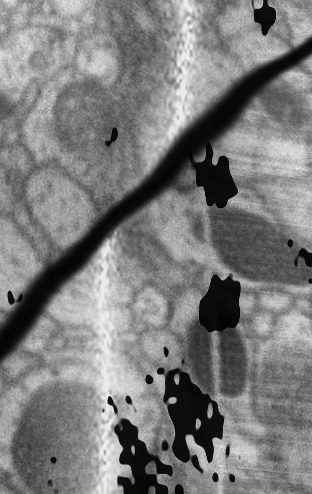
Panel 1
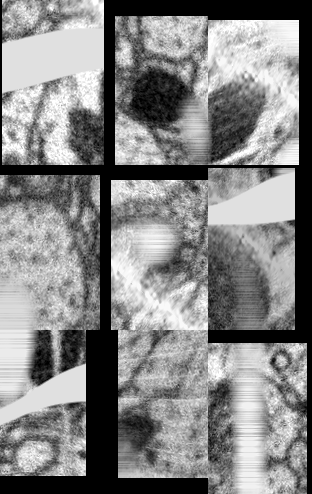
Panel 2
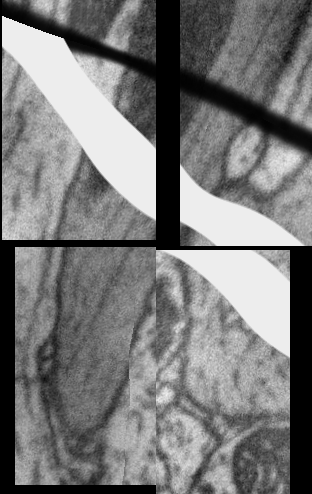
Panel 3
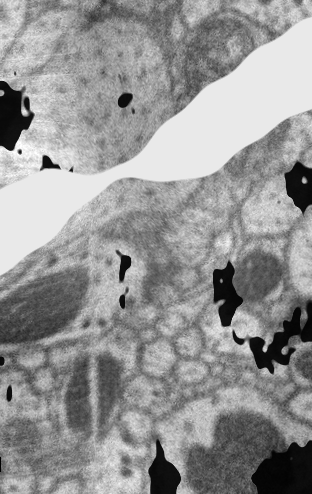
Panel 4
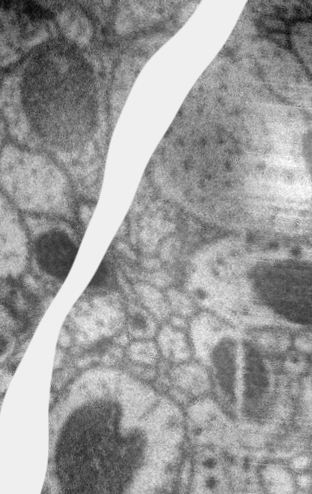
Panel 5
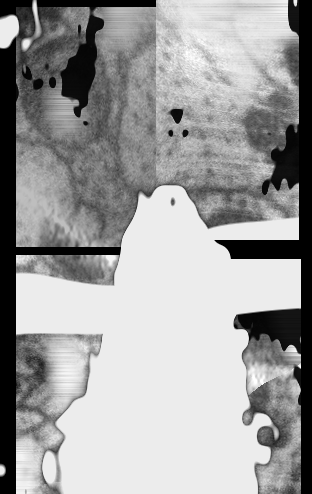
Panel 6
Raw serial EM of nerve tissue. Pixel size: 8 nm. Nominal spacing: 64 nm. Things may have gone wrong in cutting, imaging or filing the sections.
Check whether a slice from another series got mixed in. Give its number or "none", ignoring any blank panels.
3

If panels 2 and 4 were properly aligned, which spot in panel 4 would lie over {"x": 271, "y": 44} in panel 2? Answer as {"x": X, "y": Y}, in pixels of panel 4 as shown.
{"x": 82, "y": 216}

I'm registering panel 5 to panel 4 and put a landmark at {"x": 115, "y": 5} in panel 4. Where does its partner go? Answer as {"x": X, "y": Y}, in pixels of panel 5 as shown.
{"x": 158, "y": 18}

